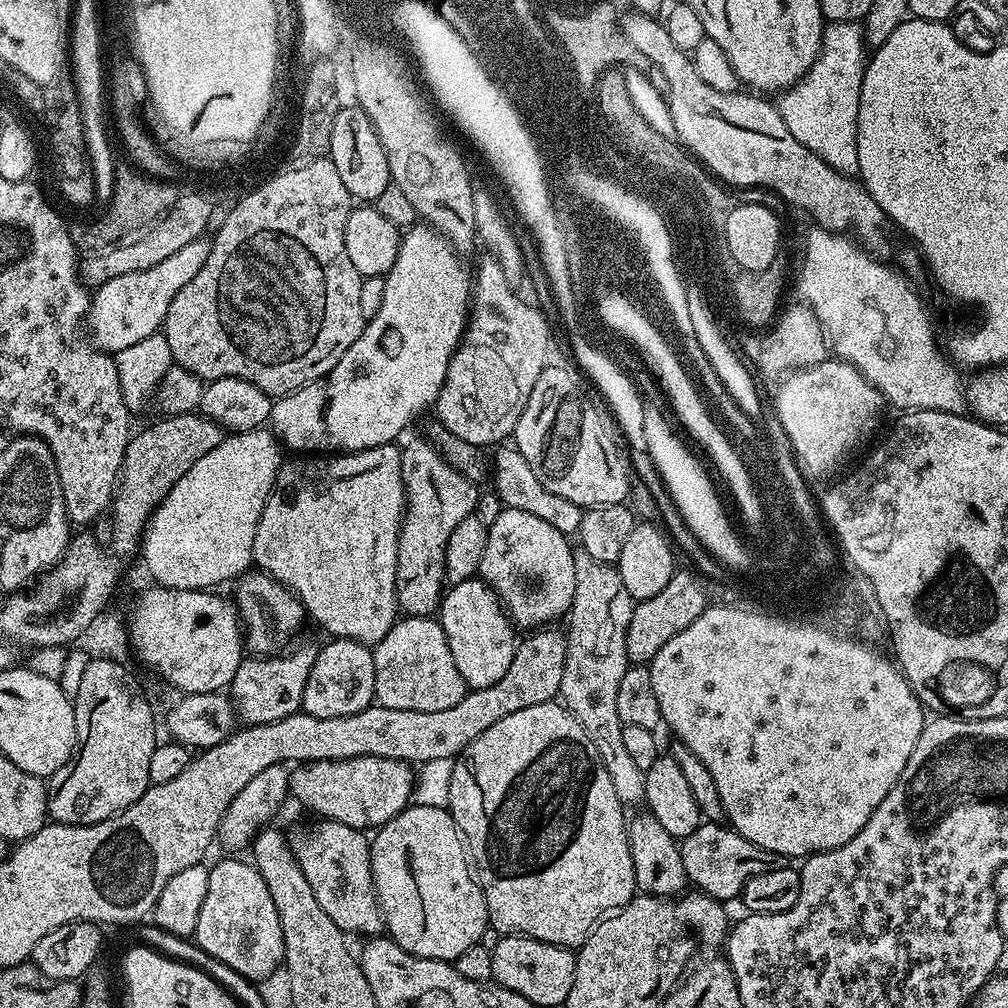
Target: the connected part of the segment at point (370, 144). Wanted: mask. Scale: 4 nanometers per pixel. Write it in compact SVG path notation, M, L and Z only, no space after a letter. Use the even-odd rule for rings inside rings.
M340 106L334 118L331 131L330 146L327 155L338 169L342 183L356 202L375 202L382 190L392 183L390 162L386 162L386 150L382 150L382 142L378 138L378 130L374 130L374 122L359 106Z

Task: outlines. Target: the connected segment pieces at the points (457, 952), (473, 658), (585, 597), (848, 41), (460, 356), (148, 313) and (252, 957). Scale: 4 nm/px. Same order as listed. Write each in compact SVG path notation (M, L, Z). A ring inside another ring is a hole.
M412 804L401 810L390 822L386 822L382 827L375 829L374 835L370 840L370 847L372 849L372 877L376 887L376 901L380 903L380 913L384 915L384 927L387 935L395 944L402 946L402 950L406 950L418 958L455 962L462 954L466 954L466 950L470 950L470 946L480 943L483 931L490 927L486 898L484 897L484 891L480 889L473 869L470 867L470 856L461 837L460 827L454 822L454 818L448 808Z
M473 578L451 585L441 599L438 619L446 634L450 652L454 654L458 672L469 689L494 686L494 682L498 682L498 678L510 670L518 632L504 611L496 591L483 580Z
M583 550L576 552L574 558L574 598L572 607L566 617L566 666L562 670L562 686L559 699L565 708L582 722L582 730L590 734L590 742L594 742L594 750L598 750L598 758L602 758L602 766L606 766L606 774L610 774L610 783L614 786L614 794L618 794L621 804L631 806L640 804L644 799L644 772L638 770L631 760L622 742L622 730L625 724L618 718L618 685L622 682L622 674L630 666L626 650L626 630L630 626L634 601L630 590L622 583L619 568L598 562L598 558L590 558Z
M856 22L825 23L818 58L808 73L791 88L783 89L775 101L786 130L822 162L845 174L855 173L858 166L858 106L865 67L863 27Z
M485 251L483 255L480 265L474 268L468 326L464 329L460 345L450 358L446 382L438 394L434 412L440 415L438 420L442 427L459 440L477 446L496 446L515 433L518 418L530 398L530 390L534 390L534 382L538 382L542 370L549 363L548 320L534 305L527 304L510 282L506 282L506 274L502 274L502 262L498 262L496 255L490 251Z
M201 238L190 242L190 246L182 246L182 250L170 254L170 258L158 262L158 266L118 274L118 278L110 278L99 285L91 293L88 306L87 323L90 325L92 343L103 352L115 354L161 331L166 310L170 310L170 302L174 302L174 294L178 294L178 290L182 290L182 286L186 286L198 270L202 270L202 262L206 262L211 249L211 243Z
M228 859L232 860L220 860L208 868L210 883L206 886L206 899L198 913L194 943L206 954L218 958L218 962L230 966L230 970L259 982L284 963L278 906L274 906L274 898L270 898L270 890L255 864L247 859Z

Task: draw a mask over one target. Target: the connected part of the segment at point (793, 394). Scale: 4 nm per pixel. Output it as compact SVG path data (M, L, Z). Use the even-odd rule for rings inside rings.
M829 358L809 368L787 373L776 388L776 416L785 428L800 470L815 482L831 474L871 434L886 401L853 364Z

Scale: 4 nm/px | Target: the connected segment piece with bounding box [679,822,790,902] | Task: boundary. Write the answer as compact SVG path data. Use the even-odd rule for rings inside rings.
M702 822L696 827L694 834L683 837L679 845L689 885L721 902L729 902L735 896L737 899L743 893L746 882L754 878L754 874L786 868L790 864L789 857L762 850L762 846L754 846L754 842L742 838L731 827L720 822Z

